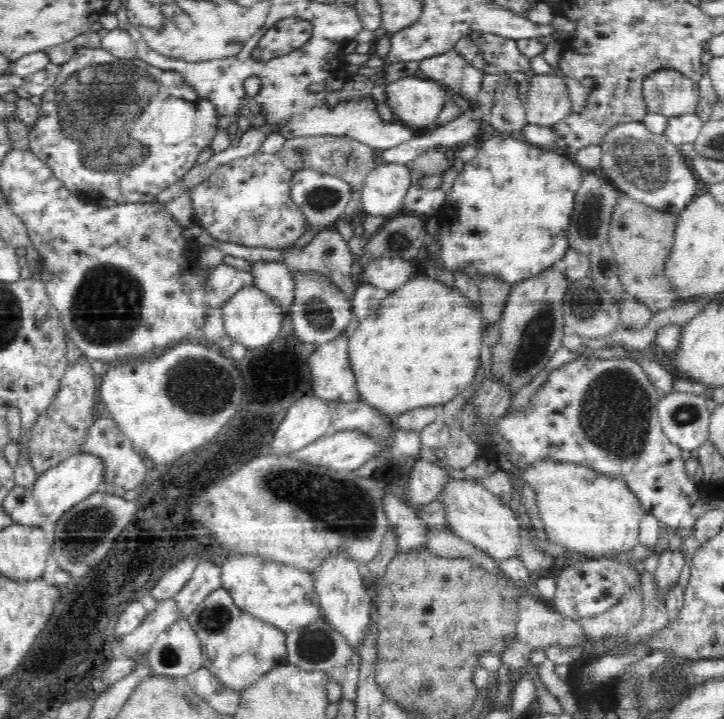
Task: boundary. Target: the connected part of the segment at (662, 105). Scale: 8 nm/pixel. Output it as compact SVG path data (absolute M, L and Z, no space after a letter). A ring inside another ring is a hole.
M662 69L650 72L641 83L647 113L662 114L666 118L696 114L699 104L699 84L681 72Z

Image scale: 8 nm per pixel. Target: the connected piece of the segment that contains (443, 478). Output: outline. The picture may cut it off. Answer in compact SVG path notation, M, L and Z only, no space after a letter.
M421 458L416 460L408 478L405 485L406 500L416 510L438 500L444 485L448 479L452 479L437 463L424 461Z

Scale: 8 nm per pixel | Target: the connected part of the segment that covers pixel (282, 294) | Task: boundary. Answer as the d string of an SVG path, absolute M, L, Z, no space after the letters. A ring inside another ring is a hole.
M274 260L251 262L250 274L254 277L254 286L281 306L284 315L290 312L294 302L296 285L294 271L284 263Z

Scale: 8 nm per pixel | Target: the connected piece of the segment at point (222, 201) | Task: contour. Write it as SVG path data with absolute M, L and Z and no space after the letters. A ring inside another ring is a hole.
M257 151L247 158L238 158L227 164L217 166L210 176L191 189L193 214L200 227L204 228L212 238L220 242L232 242L248 248L288 248L298 238L302 238L308 232L307 221L302 209L291 197L291 171L278 154L262 154Z

